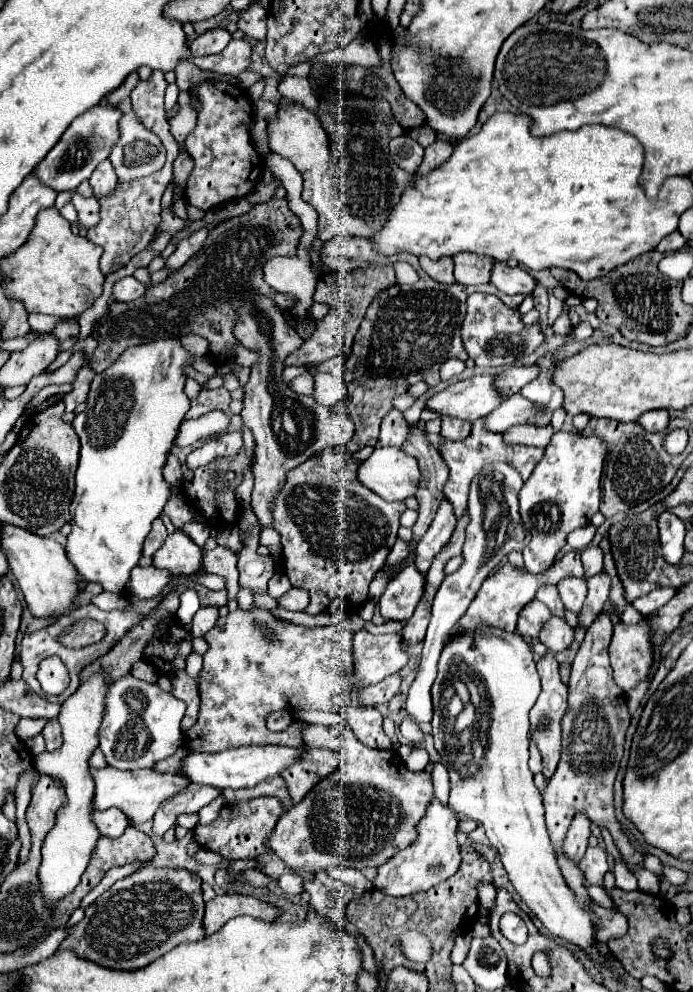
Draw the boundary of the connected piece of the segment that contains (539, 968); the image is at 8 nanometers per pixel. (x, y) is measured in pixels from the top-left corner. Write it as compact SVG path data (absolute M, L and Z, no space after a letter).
M537 952L533 956L533 970L539 976L551 976L551 962L549 962L549 956L545 952Z

